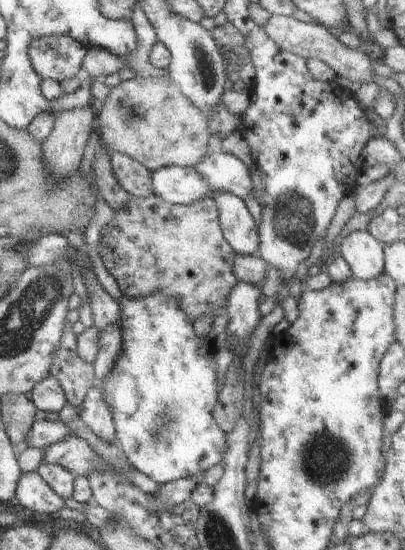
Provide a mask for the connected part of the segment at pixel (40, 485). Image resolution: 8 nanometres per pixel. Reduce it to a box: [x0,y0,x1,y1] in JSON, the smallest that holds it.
[16,472,68,520]

